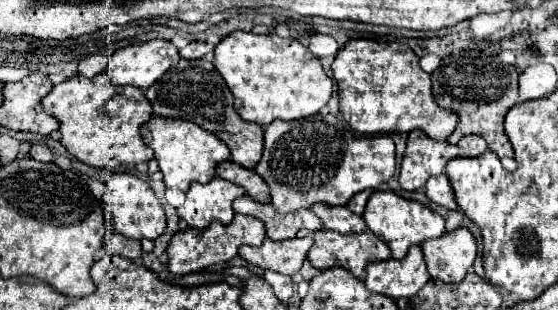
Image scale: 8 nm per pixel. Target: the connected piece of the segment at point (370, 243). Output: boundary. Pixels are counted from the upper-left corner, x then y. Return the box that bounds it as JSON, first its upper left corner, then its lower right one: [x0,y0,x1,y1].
[308,229,392,279]

